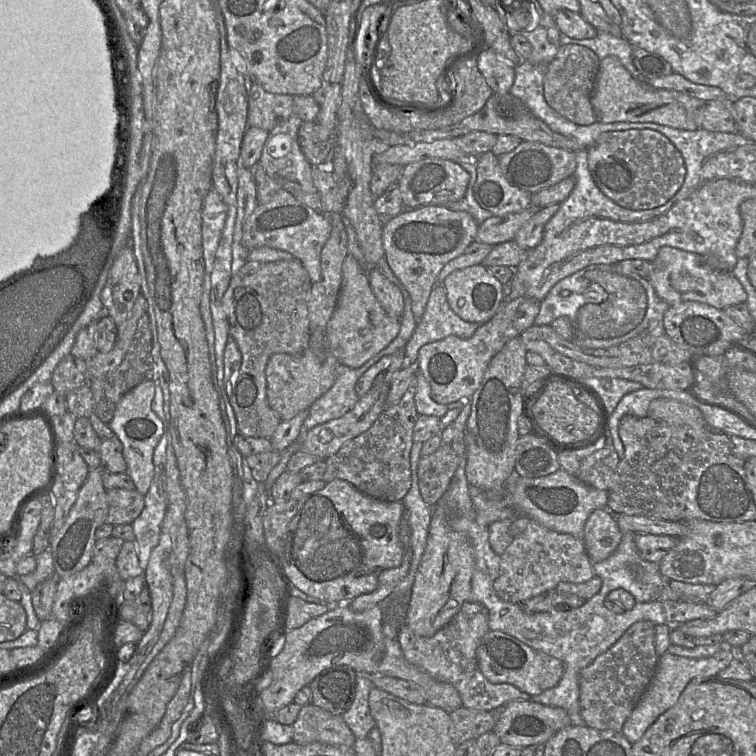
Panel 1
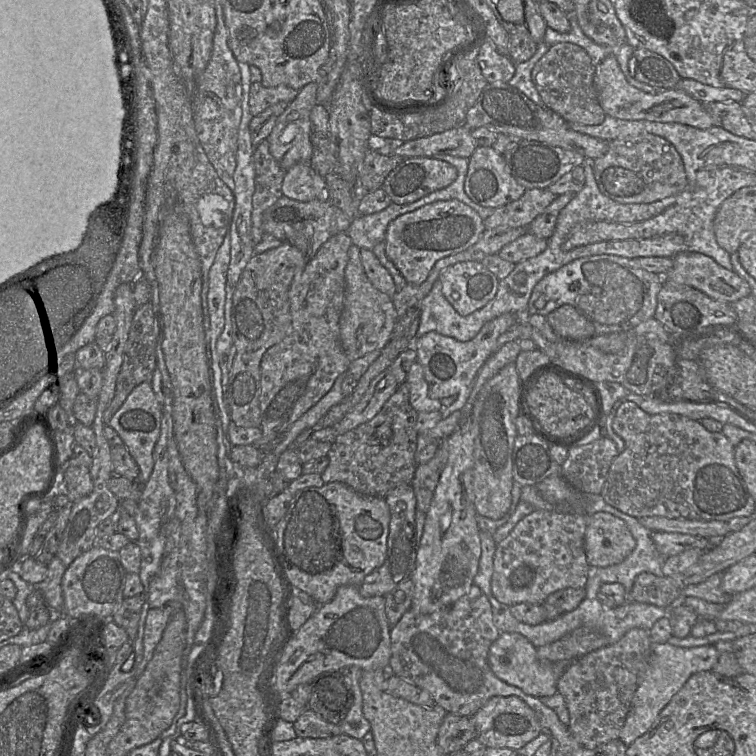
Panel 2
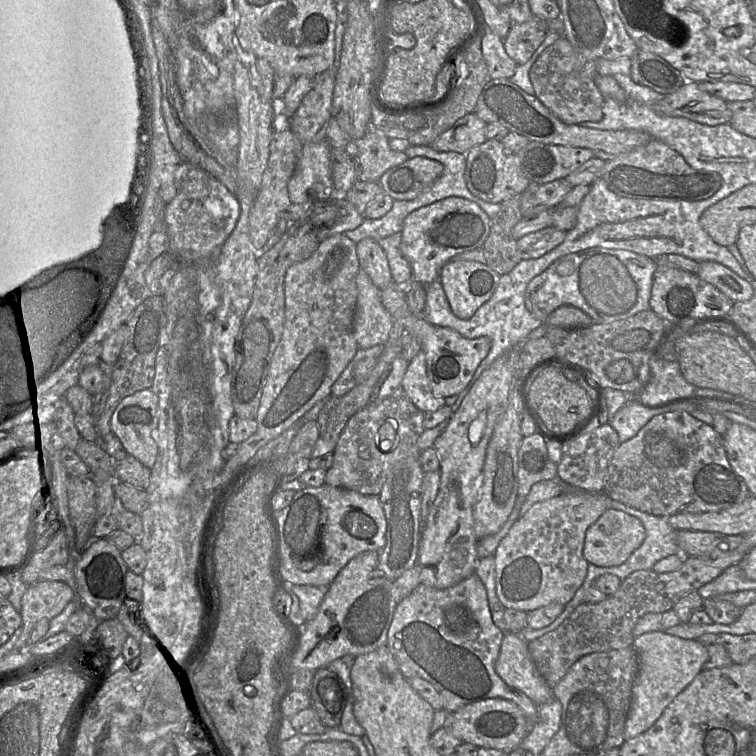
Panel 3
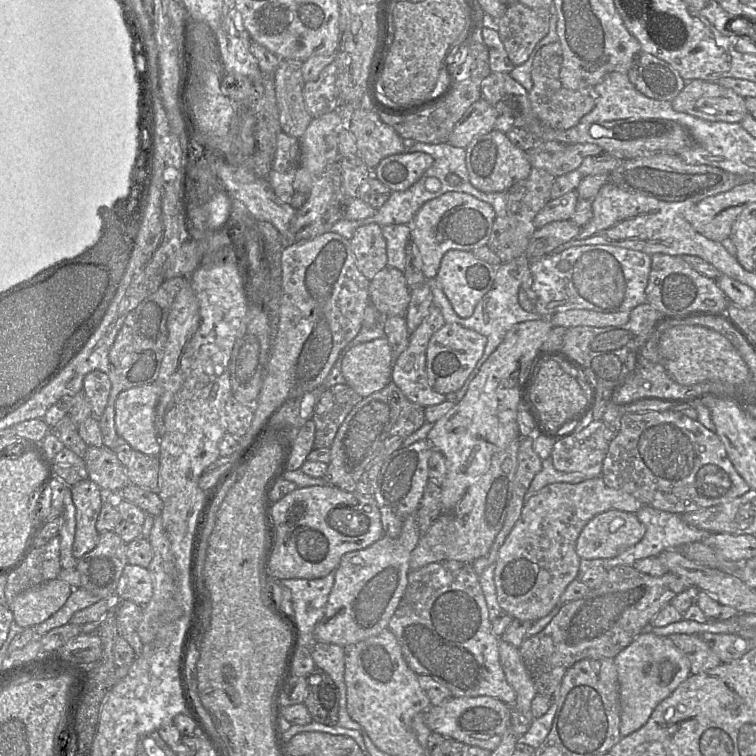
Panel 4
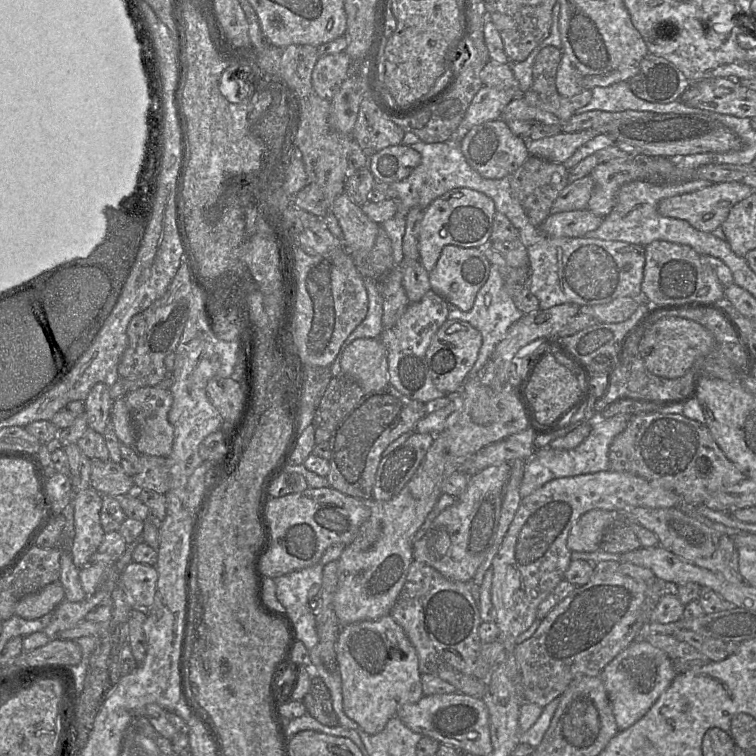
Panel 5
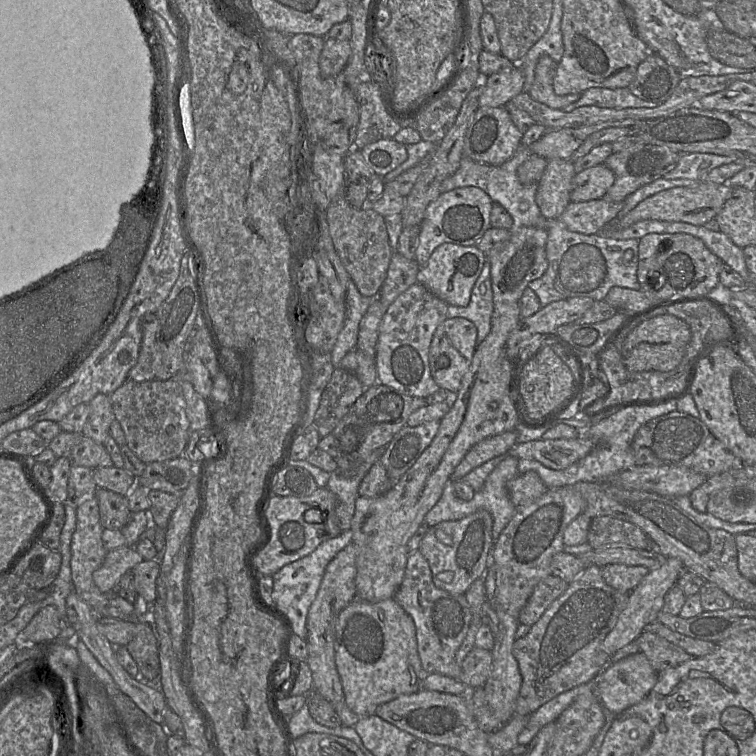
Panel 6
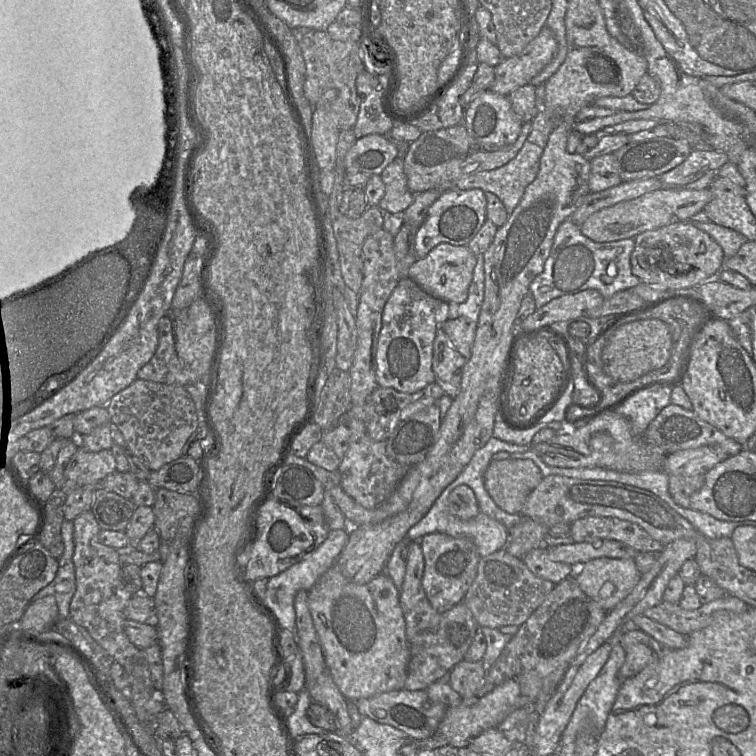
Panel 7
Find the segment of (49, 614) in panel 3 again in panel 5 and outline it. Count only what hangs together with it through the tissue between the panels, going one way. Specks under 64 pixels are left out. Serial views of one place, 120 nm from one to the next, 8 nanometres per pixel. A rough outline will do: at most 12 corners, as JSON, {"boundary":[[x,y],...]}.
{"boundary":[[59,581],[21,598],[15,615],[38,619],[52,612],[65,593]]}

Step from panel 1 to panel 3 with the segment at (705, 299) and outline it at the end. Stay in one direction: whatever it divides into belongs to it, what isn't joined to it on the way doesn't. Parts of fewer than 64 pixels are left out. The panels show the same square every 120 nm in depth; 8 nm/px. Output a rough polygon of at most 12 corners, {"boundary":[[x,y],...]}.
{"boundary":[[713,261],[697,275],[731,302],[746,302],[754,284]]}

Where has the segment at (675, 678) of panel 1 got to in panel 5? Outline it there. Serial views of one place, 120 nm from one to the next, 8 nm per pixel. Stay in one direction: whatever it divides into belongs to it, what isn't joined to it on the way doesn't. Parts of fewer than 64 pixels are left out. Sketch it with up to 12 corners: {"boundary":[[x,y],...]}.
{"boundary":[[634,641],[605,666],[619,731],[676,675],[667,654]]}

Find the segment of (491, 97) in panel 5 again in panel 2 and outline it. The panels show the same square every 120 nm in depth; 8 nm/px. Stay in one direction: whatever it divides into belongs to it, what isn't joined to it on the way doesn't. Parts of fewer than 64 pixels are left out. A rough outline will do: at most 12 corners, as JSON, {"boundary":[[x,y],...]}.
{"boundary":[[461,125],[406,141],[392,155],[469,159],[478,147]]}

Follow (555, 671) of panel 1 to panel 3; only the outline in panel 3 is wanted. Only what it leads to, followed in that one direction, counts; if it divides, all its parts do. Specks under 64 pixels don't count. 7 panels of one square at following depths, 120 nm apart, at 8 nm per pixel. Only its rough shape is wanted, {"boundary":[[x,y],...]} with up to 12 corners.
{"boundary":[[504,633],[495,671],[537,706],[552,688],[519,633]]}

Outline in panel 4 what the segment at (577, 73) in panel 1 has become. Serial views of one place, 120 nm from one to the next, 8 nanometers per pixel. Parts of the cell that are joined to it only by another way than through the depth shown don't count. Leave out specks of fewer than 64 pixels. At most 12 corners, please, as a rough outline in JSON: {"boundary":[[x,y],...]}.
{"boundary":[[560,42],[542,47],[528,92],[553,129],[577,125],[596,104],[594,87],[565,88]]}

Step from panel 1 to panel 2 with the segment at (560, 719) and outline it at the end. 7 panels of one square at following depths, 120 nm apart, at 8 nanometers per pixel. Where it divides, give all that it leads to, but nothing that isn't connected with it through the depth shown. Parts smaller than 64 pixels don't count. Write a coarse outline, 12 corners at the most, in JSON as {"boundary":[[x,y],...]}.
{"boundary":[[515,696],[492,697],[472,718],[489,748],[517,751],[543,732]]}

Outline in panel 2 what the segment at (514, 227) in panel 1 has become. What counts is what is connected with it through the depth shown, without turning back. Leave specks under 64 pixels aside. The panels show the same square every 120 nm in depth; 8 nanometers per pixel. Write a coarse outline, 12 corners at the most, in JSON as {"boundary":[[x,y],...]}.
{"boundary":[[548,188],[521,198],[484,220],[486,229],[528,227],[556,198]]}

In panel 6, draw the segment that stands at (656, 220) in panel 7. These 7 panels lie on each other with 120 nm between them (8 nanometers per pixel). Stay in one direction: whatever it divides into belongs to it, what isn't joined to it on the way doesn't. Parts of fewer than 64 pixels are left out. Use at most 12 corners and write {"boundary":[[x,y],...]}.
{"boundary":[[700,181],[658,192],[619,218],[703,226],[732,187]]}

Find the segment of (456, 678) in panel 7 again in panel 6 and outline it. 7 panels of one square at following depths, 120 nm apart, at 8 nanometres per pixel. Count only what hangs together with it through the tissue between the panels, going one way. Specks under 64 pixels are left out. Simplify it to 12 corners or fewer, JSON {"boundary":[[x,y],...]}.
{"boundary":[[474,647],[461,664],[459,681],[483,687],[492,653]]}

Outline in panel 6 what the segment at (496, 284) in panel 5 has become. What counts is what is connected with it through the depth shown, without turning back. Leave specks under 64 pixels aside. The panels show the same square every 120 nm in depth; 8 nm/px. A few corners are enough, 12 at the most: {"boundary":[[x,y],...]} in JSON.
{"boundary":[[486,256],[469,304],[448,305],[447,318],[477,328],[478,345],[491,330],[491,266]]}

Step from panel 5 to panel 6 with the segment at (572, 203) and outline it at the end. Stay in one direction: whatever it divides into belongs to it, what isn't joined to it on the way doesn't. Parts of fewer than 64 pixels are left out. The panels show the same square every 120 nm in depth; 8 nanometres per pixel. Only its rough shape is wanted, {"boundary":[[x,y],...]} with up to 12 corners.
{"boundary":[[604,163],[577,173],[571,202],[603,198],[615,182]]}

